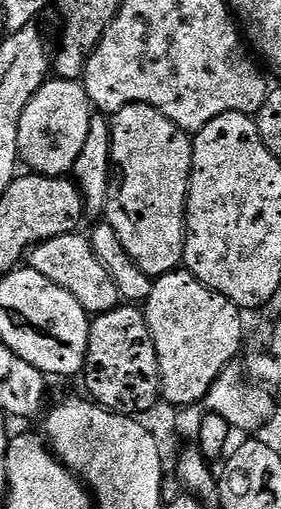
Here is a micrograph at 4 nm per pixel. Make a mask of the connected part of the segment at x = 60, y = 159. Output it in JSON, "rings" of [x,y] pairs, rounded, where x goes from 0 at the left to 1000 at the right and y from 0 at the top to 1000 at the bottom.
{"rings":[[[206,151],[160,161],[75,222],[60,261],[71,314],[85,322],[96,318],[128,344],[249,346],[267,334],[274,308],[288,308],[288,293],[302,293],[327,232],[331,204],[292,161]]]}

